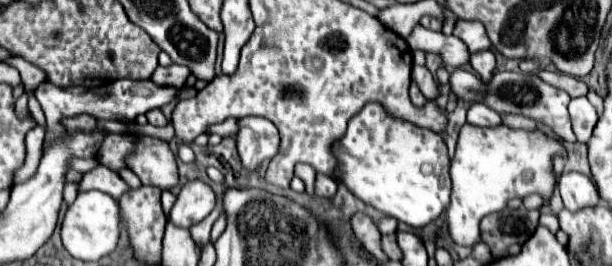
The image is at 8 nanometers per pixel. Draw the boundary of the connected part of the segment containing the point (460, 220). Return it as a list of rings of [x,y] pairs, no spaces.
[[[463,125],[459,139],[457,139],[457,151],[451,159],[451,181],[453,181],[453,199],[447,211],[449,221],[449,235],[453,241],[461,247],[473,247],[479,241],[479,221],[493,213],[507,207],[509,199],[523,199],[529,193],[541,193],[545,199],[551,197],[555,187],[555,173],[551,165],[553,155],[565,155],[565,149],[557,139],[549,139],[541,131],[521,131],[521,129],[509,129],[505,125],[483,129],[475,125]]]

